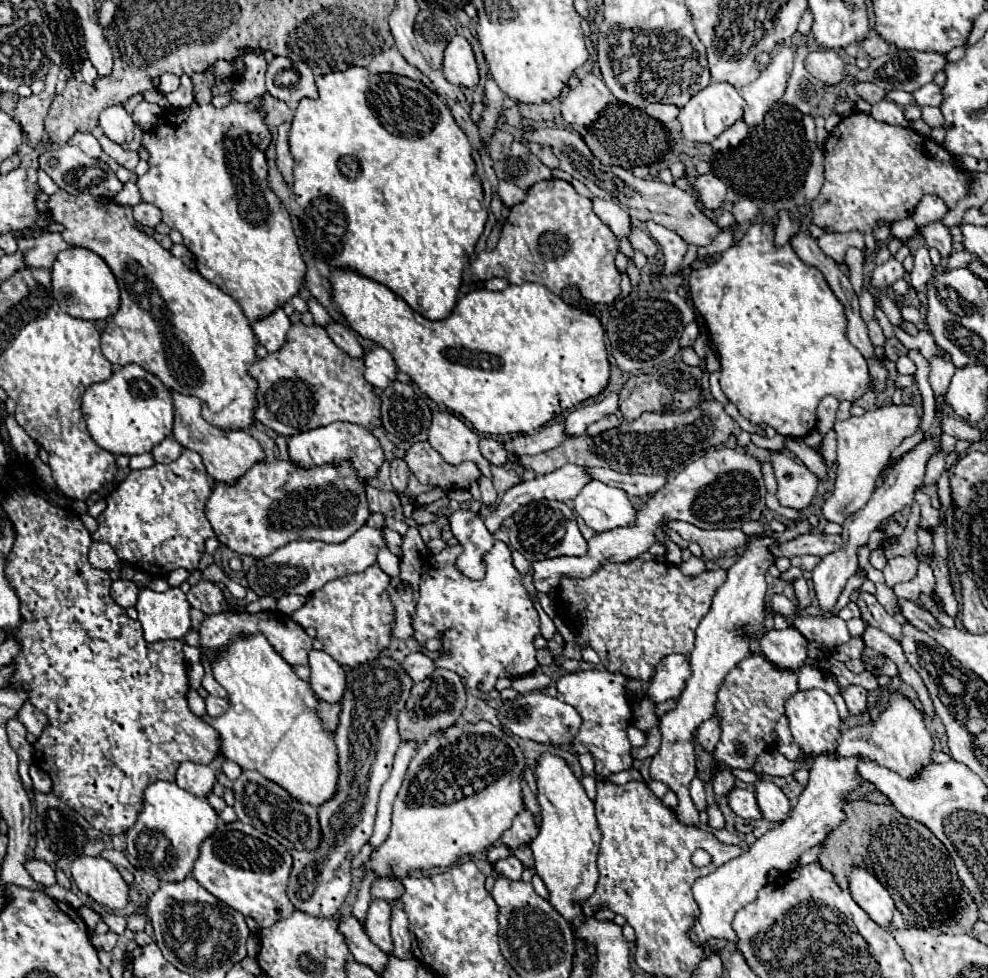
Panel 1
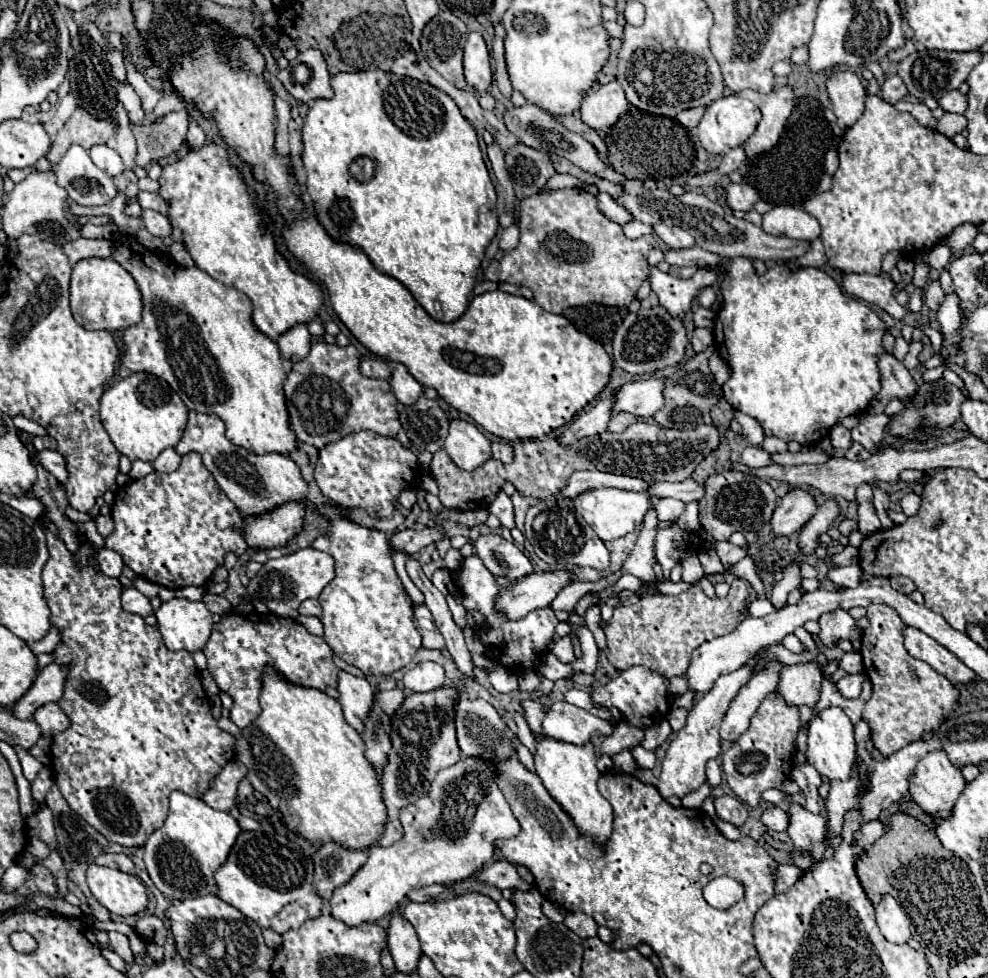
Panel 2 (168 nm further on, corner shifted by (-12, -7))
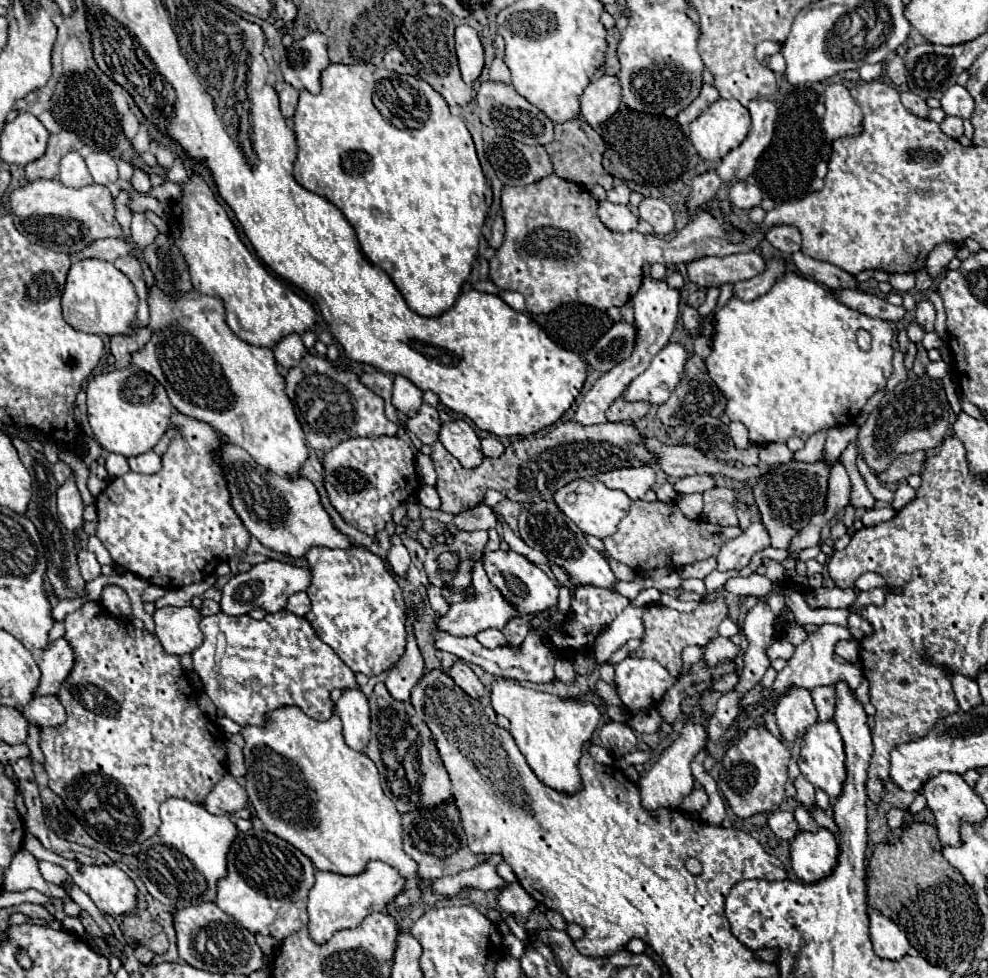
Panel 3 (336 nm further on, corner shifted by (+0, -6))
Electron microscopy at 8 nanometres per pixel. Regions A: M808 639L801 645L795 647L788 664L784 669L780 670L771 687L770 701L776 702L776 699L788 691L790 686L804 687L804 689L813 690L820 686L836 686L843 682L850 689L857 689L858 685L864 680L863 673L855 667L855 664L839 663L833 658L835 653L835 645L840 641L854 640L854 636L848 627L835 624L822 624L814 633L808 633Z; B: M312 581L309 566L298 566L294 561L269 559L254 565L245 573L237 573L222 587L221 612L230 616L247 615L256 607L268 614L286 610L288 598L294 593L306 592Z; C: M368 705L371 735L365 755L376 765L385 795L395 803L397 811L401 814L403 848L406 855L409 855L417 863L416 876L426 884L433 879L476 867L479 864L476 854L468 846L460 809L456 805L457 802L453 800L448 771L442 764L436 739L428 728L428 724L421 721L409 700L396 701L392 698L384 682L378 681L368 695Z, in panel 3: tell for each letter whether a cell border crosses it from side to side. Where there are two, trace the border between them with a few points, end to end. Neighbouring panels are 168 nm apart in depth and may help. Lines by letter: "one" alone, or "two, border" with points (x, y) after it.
A: one
B: one
C: two, border (452, 800), (426, 808), (401, 814)

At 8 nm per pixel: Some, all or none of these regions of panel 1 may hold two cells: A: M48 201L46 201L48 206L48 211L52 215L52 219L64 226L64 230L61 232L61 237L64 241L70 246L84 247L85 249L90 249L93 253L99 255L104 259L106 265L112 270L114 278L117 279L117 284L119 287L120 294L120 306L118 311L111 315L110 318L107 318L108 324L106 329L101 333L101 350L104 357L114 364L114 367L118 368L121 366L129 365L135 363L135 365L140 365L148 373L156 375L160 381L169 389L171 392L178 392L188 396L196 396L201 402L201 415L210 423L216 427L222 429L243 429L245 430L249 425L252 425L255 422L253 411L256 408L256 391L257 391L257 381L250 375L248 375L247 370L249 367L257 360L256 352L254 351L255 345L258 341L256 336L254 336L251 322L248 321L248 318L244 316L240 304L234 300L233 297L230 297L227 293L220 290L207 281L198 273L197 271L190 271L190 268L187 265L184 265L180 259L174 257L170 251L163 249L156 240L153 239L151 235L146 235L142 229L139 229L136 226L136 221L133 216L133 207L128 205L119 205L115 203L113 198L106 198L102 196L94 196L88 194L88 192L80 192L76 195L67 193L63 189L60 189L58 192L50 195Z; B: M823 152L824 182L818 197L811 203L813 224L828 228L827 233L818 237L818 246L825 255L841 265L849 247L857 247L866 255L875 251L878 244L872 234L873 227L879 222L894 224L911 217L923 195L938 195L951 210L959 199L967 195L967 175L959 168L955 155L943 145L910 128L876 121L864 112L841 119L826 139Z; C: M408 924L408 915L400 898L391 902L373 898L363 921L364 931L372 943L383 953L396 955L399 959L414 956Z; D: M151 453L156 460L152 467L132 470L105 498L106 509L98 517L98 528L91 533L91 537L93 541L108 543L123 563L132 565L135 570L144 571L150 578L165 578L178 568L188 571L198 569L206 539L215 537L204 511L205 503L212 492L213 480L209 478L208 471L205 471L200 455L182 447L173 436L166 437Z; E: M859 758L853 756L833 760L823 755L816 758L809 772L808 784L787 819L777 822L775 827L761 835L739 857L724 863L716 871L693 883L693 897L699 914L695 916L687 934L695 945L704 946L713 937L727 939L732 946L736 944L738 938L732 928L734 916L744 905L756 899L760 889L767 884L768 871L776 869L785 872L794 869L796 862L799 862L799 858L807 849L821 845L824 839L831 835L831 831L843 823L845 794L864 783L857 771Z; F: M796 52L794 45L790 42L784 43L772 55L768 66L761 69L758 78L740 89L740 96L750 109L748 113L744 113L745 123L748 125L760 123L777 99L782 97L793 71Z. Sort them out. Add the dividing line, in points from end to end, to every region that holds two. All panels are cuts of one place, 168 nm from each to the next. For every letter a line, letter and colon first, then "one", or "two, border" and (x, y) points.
A: one
B: two, border (828, 232), (860, 230), (864, 234), (865, 251)
C: two, border (389, 902), (389, 928), (391, 953)
D: two, border (185, 450), (173, 460), (165, 463), (156, 463)
E: one
F: one

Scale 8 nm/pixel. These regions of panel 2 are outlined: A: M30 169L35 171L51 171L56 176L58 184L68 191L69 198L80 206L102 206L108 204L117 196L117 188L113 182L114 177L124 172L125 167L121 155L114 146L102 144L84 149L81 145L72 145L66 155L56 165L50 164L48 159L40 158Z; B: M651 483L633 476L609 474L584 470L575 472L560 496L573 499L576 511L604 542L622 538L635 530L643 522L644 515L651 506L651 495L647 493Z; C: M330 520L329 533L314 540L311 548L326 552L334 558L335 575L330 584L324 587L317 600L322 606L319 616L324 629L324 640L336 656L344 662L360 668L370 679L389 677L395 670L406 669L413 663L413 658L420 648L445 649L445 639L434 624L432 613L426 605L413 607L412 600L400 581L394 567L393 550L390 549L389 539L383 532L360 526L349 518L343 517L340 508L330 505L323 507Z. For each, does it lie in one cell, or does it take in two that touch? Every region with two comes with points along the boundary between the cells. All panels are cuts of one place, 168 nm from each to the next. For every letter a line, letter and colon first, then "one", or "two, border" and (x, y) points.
A: two, border (89, 149), (88, 155), (91, 161), (112, 179)
B: two, border (646, 492), (604, 486), (586, 489), (572, 498)
C: two, border (413, 607), (413, 622), (423, 647)

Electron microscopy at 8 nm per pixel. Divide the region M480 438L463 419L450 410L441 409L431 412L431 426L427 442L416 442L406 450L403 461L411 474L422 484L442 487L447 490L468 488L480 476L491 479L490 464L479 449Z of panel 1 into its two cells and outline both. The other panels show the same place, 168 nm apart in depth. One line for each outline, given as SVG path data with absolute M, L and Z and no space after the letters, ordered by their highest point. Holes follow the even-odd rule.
M444 408L431 412L427 443L449 465L470 461L476 463L482 476L491 479L490 464L479 449L479 441L478 435L455 413Z
M427 442L411 444L403 461L421 484L430 484L435 488L464 490L482 476L476 463L466 461L458 466L449 465Z

